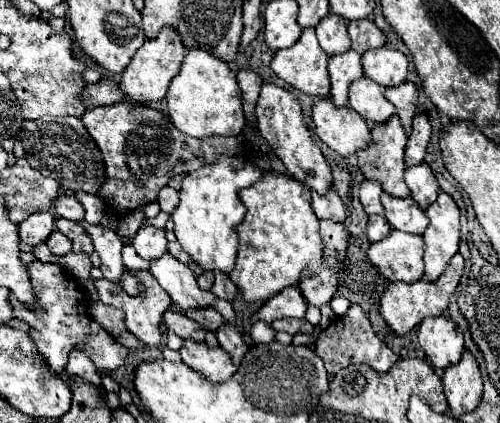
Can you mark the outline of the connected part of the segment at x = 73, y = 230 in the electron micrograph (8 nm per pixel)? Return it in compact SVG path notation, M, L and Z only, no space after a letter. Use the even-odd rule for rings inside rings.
M56 221L56 229L62 231L66 237L70 237L70 241L72 241L76 253L86 253L86 255L90 255L90 253L94 251L92 239L90 239L88 233L84 231L84 227L80 227L78 223L74 223L74 221Z

